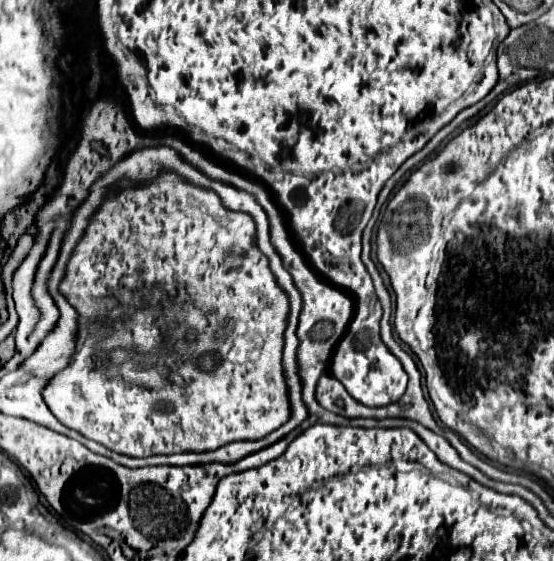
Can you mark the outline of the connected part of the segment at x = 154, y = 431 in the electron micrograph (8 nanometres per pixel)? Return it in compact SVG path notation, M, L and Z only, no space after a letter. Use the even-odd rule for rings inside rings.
M163 171L153 181L143 181L139 185L127 179L117 181L101 207L91 215L83 237L75 245L59 291L83 321L91 319L97 323L107 313L107 307L115 307L109 293L115 281L125 281L129 289L137 289L143 283L163 283L171 301L191 301L195 307L203 309L209 327L205 333L195 331L191 335L189 343L193 343L193 351L187 347L177 349L177 365L183 363L183 377L187 381L185 389L175 387L171 381L167 381L163 389L139 389L125 383L117 367L107 361L97 369L93 357L87 361L73 359L65 369L57 371L41 391L51 413L87 439L99 441L107 449L129 457L171 455L179 451L203 453L233 441L257 441L279 429L287 417L291 417L281 355L285 345L283 331L287 329L289 317L289 297L271 273L269 259L259 251L255 233L251 215L225 209L215 191L193 185L177 173ZM239 337L243 337L243 363L233 361L229 355Z

